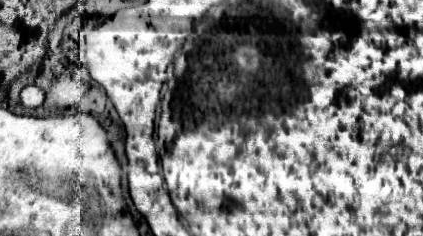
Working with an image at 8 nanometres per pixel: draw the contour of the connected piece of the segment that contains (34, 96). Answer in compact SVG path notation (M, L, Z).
M27 85L21 91L21 103L25 107L29 107L29 109L39 107L43 103L43 99L45 99L45 91L41 87L37 87L37 85Z

